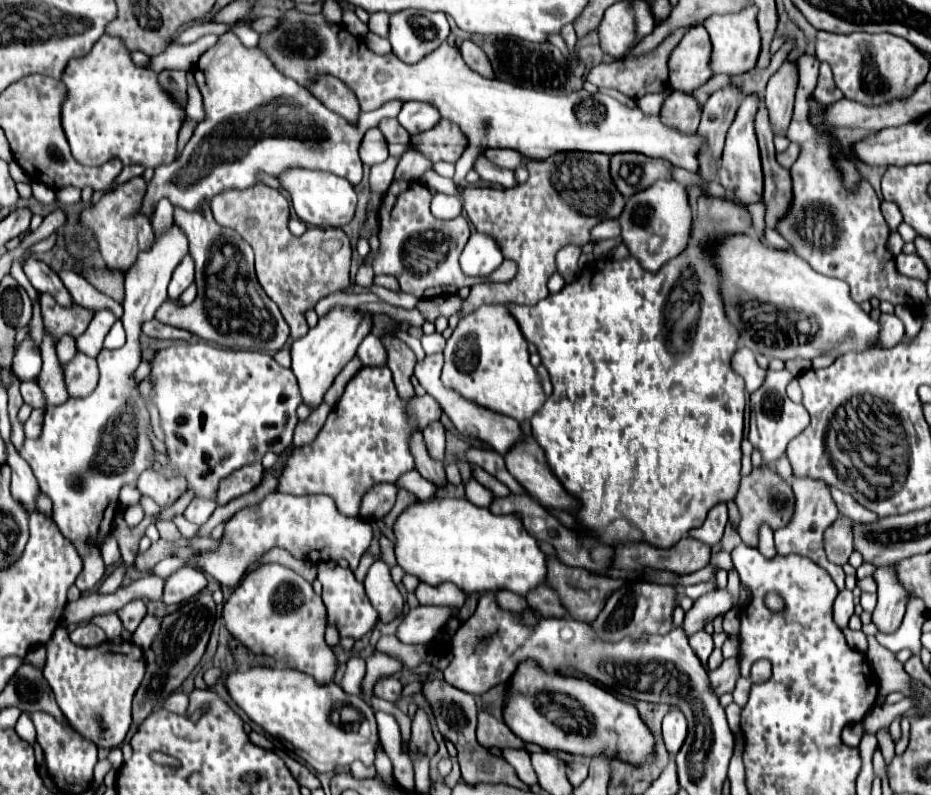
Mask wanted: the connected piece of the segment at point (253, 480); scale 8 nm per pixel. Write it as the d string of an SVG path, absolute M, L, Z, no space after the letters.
M254 463L254 465L244 465L240 467L240 471L228 475L228 479L222 479L220 487L216 489L216 503L226 505L228 501L244 493L250 493L262 481L262 471L264 467L260 463Z

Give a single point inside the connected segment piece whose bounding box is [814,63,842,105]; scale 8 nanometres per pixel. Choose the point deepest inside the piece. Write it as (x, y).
(826, 92)

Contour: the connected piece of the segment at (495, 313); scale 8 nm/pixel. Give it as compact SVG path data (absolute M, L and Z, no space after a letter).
M482 305L460 317L458 327L446 341L444 359L442 381L448 387L470 401L504 413L516 421L530 419L546 401L536 369L528 361L528 343L518 327L518 321L506 307Z

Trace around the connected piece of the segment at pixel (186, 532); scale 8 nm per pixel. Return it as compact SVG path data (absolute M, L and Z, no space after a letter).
M174 515L172 517L172 523L178 527L178 531L184 535L184 537L194 537L194 535L198 535L198 531L200 531L200 527L198 525L194 525L194 523L188 523L182 515Z

